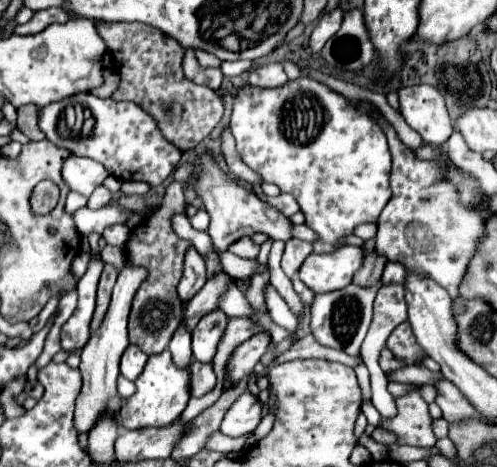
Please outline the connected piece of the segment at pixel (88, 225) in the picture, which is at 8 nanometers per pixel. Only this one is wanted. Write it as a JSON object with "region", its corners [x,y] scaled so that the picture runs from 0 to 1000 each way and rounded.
{"region":[[[169,441],[149,454],[149,478],[157,486],[157,495],[173,507],[185,495],[205,499],[213,486],[233,482],[233,478],[258,478],[262,460],[254,460],[249,452],[237,452],[237,443],[209,443],[201,450],[183,450]]]}

